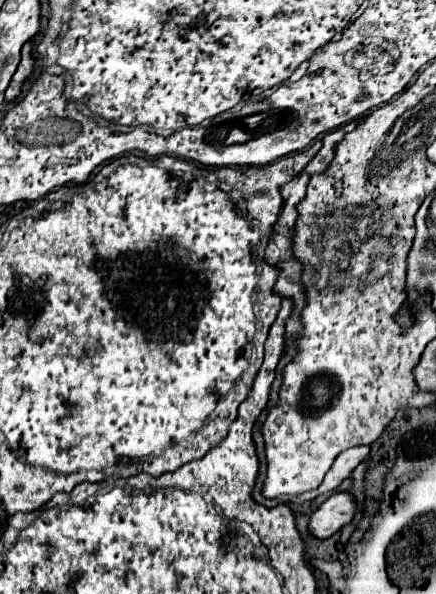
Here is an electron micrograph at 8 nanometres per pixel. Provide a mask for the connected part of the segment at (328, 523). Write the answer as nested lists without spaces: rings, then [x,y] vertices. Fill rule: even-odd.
[[[335,492],[331,494],[319,510],[311,516],[309,528],[317,538],[329,538],[339,532],[357,512],[357,502],[351,492]]]

